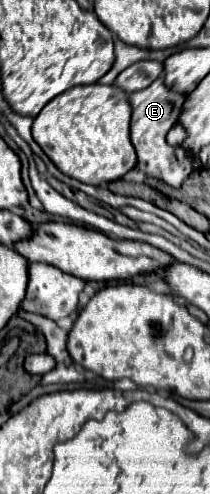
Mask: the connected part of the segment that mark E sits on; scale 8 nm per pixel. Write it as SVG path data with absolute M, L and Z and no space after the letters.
M163 75L155 79L147 89L135 91L131 97L131 107L133 107L133 117L131 117L131 143L137 149L137 167L143 169L147 175L163 179L165 183L179 187L183 179L191 173L191 153L187 153L183 147L171 147L165 141L165 135L169 129L177 123L179 113L185 103L185 95L171 91L163 83Z

